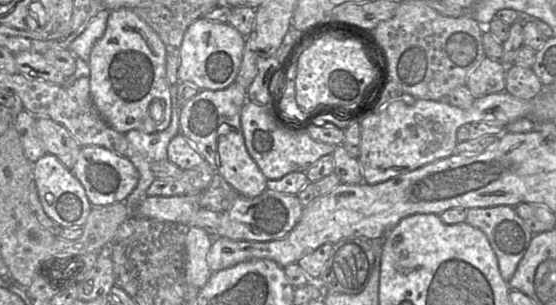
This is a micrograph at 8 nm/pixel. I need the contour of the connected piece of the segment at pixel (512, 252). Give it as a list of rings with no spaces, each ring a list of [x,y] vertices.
[[[508,205],[470,208],[467,210],[465,222],[480,229],[486,235],[497,256],[500,273],[506,281],[509,281],[527,251],[534,233],[515,212],[514,207]]]

